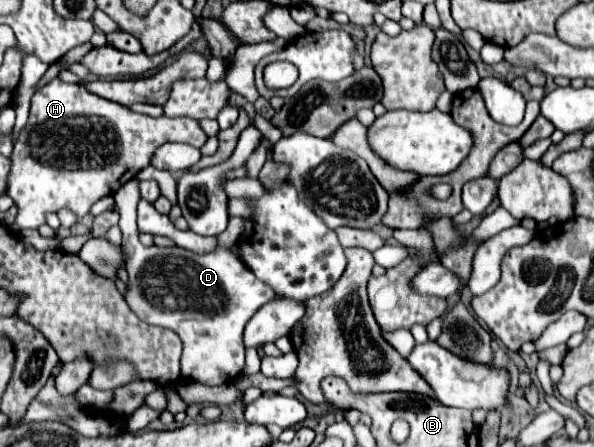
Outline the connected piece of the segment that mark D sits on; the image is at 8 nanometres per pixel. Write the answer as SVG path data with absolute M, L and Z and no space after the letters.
M129 180L129 184L121 186L113 198L121 214L121 248L125 252L129 274L125 300L129 308L143 322L177 332L183 342L181 376L185 380L195 380L207 386L233 382L245 365L245 324L263 304L275 298L275 292L265 282L257 280L253 272L231 252L243 232L243 218L231 218L227 230L217 236L217 248L197 256L179 246L159 248L141 244L135 226L135 210L139 202L137 180Z

